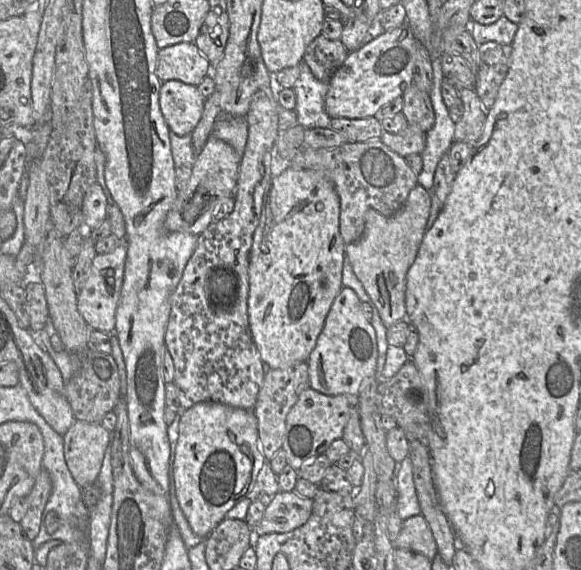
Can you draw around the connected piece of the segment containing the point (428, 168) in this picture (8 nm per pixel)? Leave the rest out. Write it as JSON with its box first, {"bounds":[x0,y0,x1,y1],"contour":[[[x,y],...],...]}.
{"bounds":[418,58,456,191],"contour":[[[441,58],[431,60],[433,70],[433,89],[430,98],[435,114],[433,127],[426,133],[426,144],[422,151],[422,171],[418,174],[418,183],[428,191],[433,189],[434,174],[440,159],[448,154],[454,142],[456,123],[449,116],[449,109],[445,105],[441,86],[444,75],[441,67]]]}

